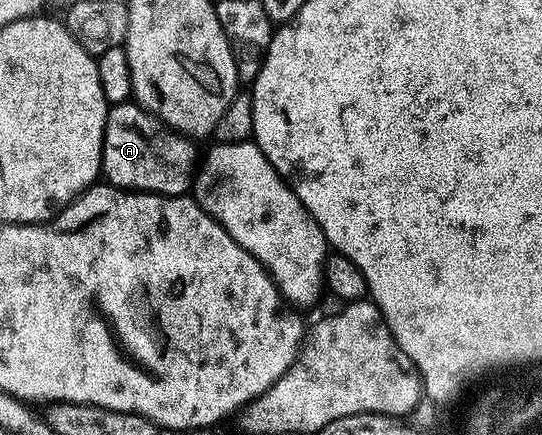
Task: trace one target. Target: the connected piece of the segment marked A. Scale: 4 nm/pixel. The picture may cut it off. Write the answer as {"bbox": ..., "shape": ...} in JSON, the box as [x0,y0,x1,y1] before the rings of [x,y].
{"bbox":[101,101,199,195],"shape":[[[136,101],[110,105],[101,153],[104,181],[120,190],[146,194],[188,195],[199,166],[199,150],[197,154],[193,146],[196,146],[194,139],[172,130],[160,118],[138,106]]]}

